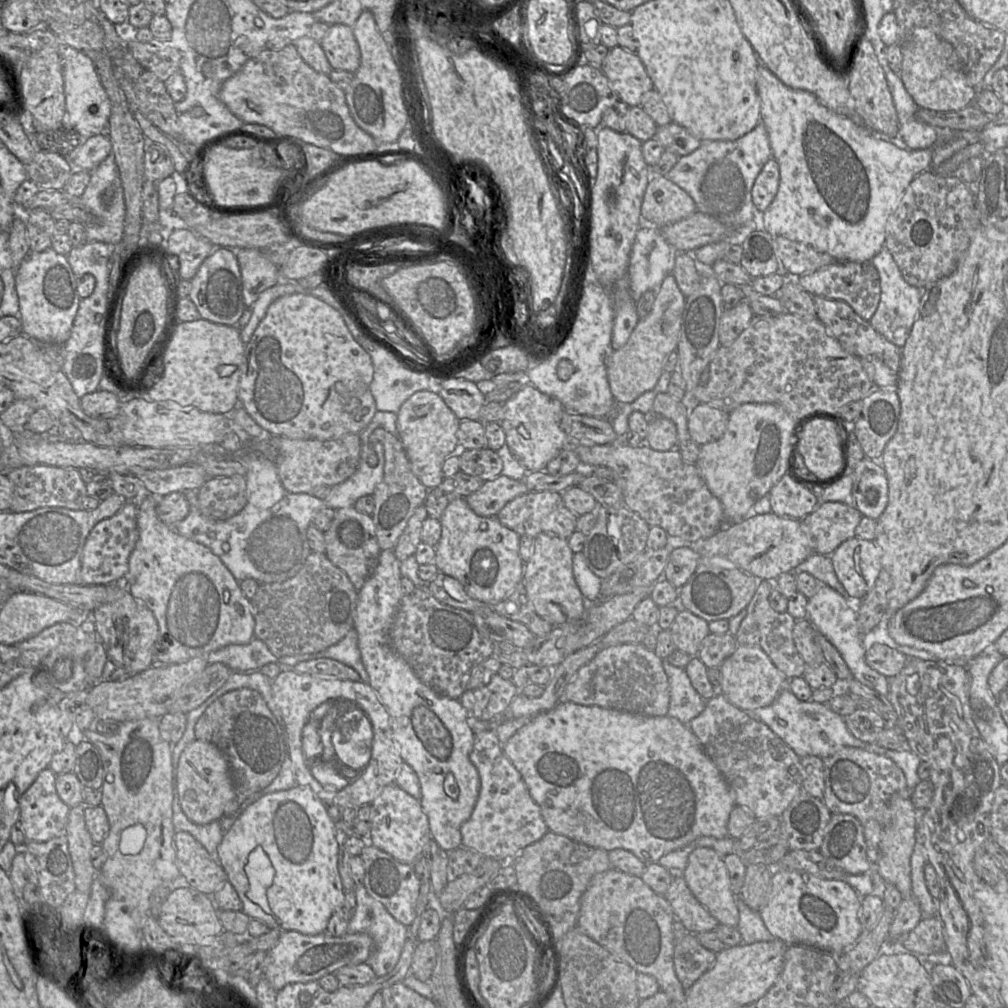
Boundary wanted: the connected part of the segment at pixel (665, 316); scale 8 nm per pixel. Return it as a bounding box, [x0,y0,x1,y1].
[605,274,686,404]

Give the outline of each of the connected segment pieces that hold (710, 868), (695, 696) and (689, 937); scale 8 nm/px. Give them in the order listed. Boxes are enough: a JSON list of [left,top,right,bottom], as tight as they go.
[[682,847,739,927],[662,658,706,725],[674,932,717,990]]

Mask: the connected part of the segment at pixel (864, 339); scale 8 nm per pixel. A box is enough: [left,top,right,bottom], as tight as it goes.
[813,296,902,389]

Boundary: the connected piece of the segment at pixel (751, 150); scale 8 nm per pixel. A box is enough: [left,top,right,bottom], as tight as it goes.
[665,122,772,265]

